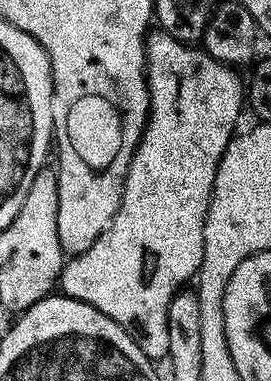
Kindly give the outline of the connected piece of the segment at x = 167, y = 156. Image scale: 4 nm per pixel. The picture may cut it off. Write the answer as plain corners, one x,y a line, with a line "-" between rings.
161,32
151,33
147,37
146,83
150,89
150,121
146,124
146,132
142,136
138,151
134,154
130,171
126,177
126,187
120,204
120,212
116,212
116,220
112,220
110,229
104,232
104,236
100,236
100,240
96,240
96,244
92,244
92,248
88,248
88,252
84,252
79,258
70,258
65,263
62,272
60,290
65,297
75,298
78,302
83,302
100,312
104,312
104,316
108,316
116,324
120,324
120,328
124,328
124,332
128,332
128,336
132,336
132,340
138,345
140,352
144,352
144,356
148,356
150,361
155,364
161,363
161,358
163,361
170,357
168,308
172,308
172,300
197,279
198,271
204,264
204,232
206,231
210,202
214,198
216,176
222,163
222,157
226,155
226,149
229,148
230,143
236,137
236,131
239,129
239,127
237,128
238,121
242,118
242,110
244,114
244,78
241,78
238,74
241,73
235,67
218,62
211,54
206,53
205,49
195,48
193,45
176,40

